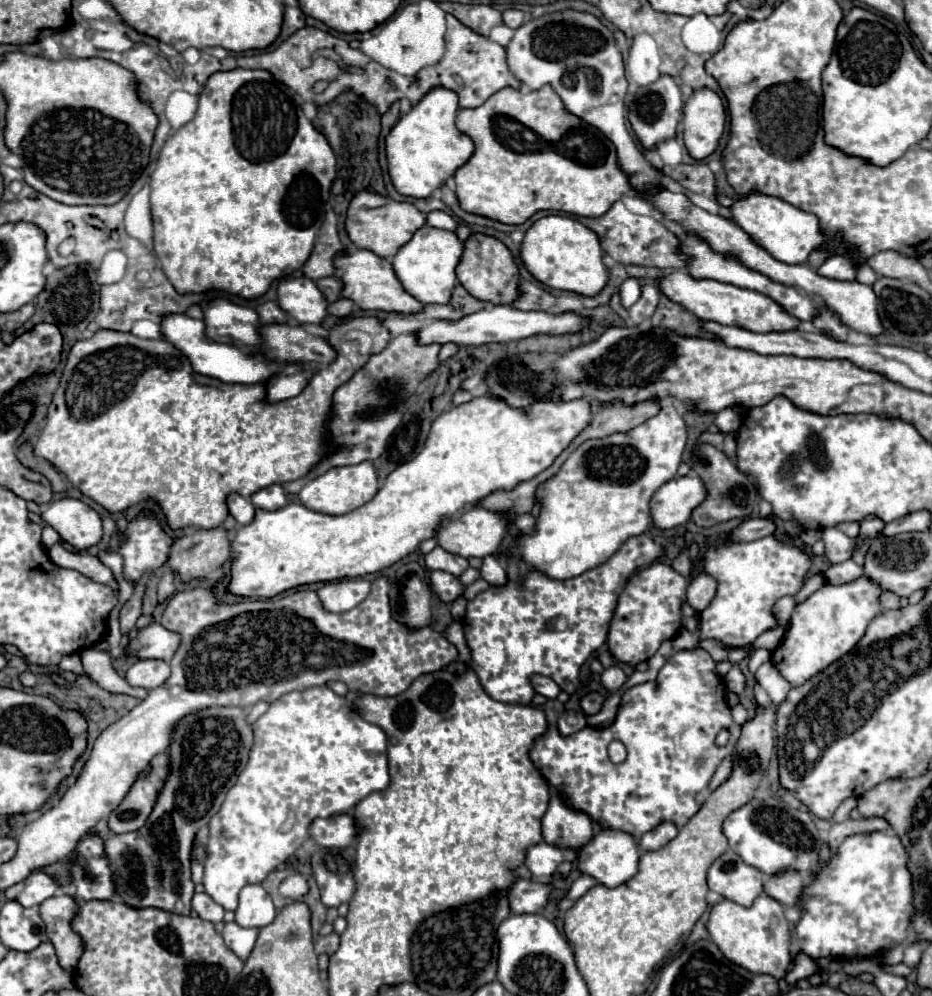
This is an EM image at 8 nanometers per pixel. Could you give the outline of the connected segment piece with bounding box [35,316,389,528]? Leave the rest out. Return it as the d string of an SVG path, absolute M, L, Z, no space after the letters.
M375 316L351 318L351 320L343 322L343 324L333 326L329 330L327 342L337 352L337 358L327 368L317 370L299 396L279 400L279 402L269 402L265 384L251 384L251 386L247 386L247 384L223 384L219 380L211 380L211 378L195 374L189 360L177 348L171 348L171 344L167 344L167 340L143 340L143 338L137 338L137 336L133 336L129 332L97 330L93 334L93 338L75 342L75 346L71 348L71 352L67 356L63 376L61 376L61 384L59 384L59 388L55 392L55 398L53 398L53 402L49 406L47 424L45 424L37 444L35 444L35 456L41 456L41 458L49 460L55 468L59 468L59 472L63 472L67 476L69 482L77 482L77 488L85 496L93 498L97 504L101 504L111 514L121 512L121 510L125 510L125 508L129 508L133 504L139 504L143 500L153 498L153 500L157 500L161 510L167 514L167 520L169 520L171 528L185 528L185 526L217 528L227 518L227 496L231 492L239 492L241 496L251 496L257 490L267 488L271 484L285 484L285 482L299 480L299 478L307 476L313 468L317 468L319 462L325 460L335 450L335 446L329 442L329 428L327 428L327 424L329 424L329 420L333 416L333 394L359 368L363 368L363 364L369 360L371 354L381 352L381 346L385 348L387 340L389 340L389 330Z

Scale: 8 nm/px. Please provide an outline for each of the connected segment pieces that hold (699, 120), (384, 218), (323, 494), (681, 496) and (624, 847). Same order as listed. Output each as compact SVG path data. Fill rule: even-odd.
M699 88L683 106L683 140L695 160L707 158L719 144L725 130L725 108L721 98Z
M357 192L347 208L345 230L349 240L363 250L371 250L377 256L391 258L407 240L411 240L413 232L425 224L425 216L409 202L395 202L377 192Z
M361 462L361 464L351 464L351 466L333 466L327 472L315 476L313 480L309 480L297 494L297 498L301 500L303 506L321 512L321 514L347 514L353 512L355 508L363 506L367 500L371 500L371 496L375 496L375 492L379 490L379 482L377 482L377 472L373 468L371 462Z
M681 476L665 482L649 502L651 522L659 530L675 528L691 518L693 508L703 500L703 484L697 476Z
M605 828L599 834L595 834L581 850L579 850L579 860L577 866L583 874L595 876L595 880L599 884L605 884L609 888L625 884L629 878L633 878L637 874L637 866L639 866L639 840L623 830L613 830L613 828Z

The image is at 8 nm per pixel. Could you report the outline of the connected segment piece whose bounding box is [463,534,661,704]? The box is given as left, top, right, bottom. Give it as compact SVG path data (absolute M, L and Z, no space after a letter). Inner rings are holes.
M631 536L607 562L573 580L551 580L541 572L531 572L523 560L509 558L509 582L479 592L475 600L467 602L463 618L471 668L483 690L497 702L531 704L535 691L529 678L533 674L553 678L567 694L585 688L581 670L607 642L623 584L627 584L637 568L655 562L659 556L661 546L651 536ZM563 618L567 620L567 628L563 628Z

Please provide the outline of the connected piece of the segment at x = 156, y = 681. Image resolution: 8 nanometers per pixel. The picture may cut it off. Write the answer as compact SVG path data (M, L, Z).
M137 660L129 670L125 680L129 686L141 686L153 690L161 686L169 676L169 664L163 660Z

